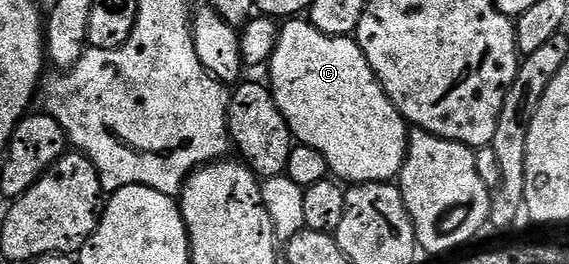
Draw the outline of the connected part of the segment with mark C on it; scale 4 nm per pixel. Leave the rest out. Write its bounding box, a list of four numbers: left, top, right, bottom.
[270,20,410,183]

